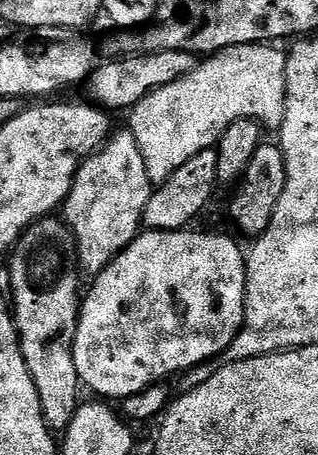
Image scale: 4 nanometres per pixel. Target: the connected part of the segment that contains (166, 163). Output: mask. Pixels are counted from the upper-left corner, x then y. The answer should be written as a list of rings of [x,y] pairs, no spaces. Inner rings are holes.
[[[272,43],[240,44],[214,52],[177,80],[178,101],[153,104],[159,96],[152,92],[132,109],[128,127],[139,142],[150,184],[162,184],[183,162],[217,145],[236,120],[256,120],[266,129],[280,129],[285,117],[286,53],[277,48]],[[201,104],[209,104],[209,112]]]

